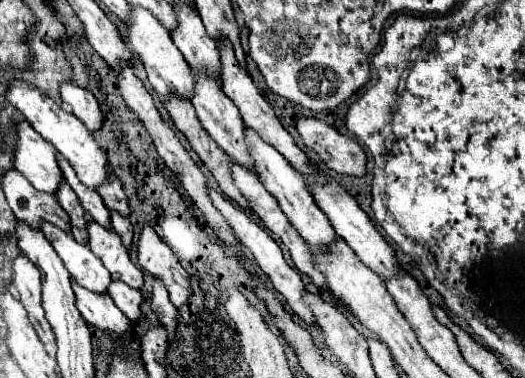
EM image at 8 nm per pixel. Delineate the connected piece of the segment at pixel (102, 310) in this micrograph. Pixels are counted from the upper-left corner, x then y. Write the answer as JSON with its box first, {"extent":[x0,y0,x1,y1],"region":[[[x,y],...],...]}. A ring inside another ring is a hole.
{"extent":[72,281,130,335],"region":[[[76,281],[72,283],[72,289],[76,293],[78,311],[82,313],[86,323],[90,323],[98,329],[110,331],[112,335],[124,335],[130,329],[130,325],[128,325],[130,321],[122,315],[122,311],[118,311],[118,307],[110,299],[110,295],[86,291]]]}

